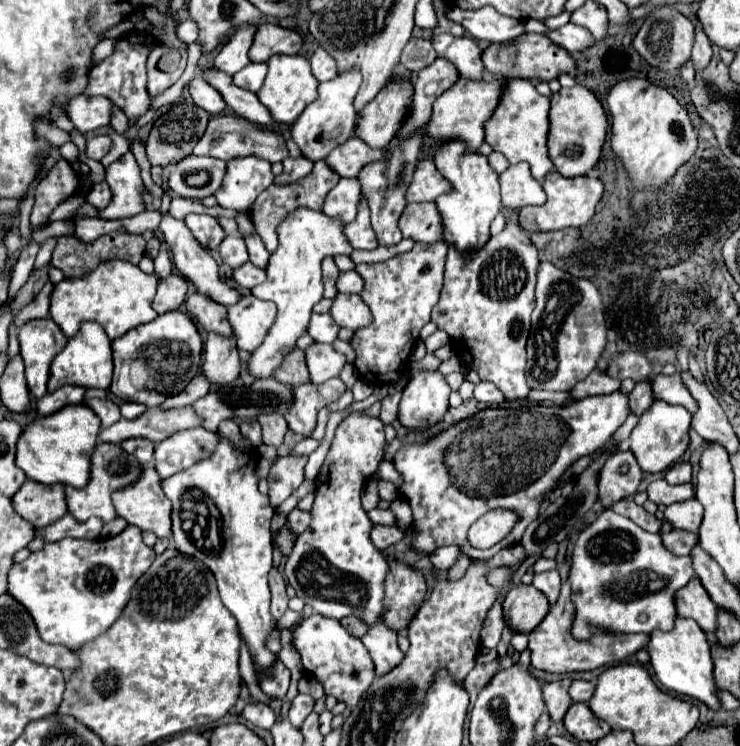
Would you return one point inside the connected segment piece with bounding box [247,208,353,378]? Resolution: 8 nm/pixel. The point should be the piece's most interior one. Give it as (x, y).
(293, 282)

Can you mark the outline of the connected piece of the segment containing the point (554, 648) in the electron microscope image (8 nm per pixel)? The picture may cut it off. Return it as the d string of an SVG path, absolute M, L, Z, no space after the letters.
M563 582L557 606L549 610L545 620L529 634L529 648L531 648L531 664L545 672L583 672L571 668L601 668L621 664L631 660L639 650L645 650L649 644L647 634L631 634L631 636L615 636L615 632L595 632L591 640L575 640L571 636L571 624L575 622L575 606L571 604L571 584Z

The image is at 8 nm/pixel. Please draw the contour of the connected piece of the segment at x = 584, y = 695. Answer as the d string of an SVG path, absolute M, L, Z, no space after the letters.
M573 680L571 688L569 688L569 696L573 702L587 702L593 696L595 686L587 680Z

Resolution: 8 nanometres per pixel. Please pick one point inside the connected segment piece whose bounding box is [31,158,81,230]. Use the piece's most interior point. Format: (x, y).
(61, 182)

